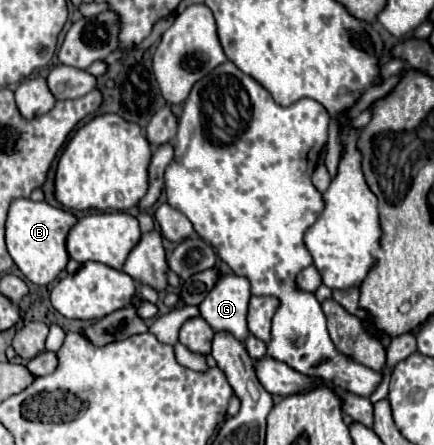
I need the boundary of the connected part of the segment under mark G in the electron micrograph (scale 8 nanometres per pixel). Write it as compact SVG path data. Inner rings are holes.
M225 274L219 278L215 290L199 304L201 316L215 332L229 332L239 342L249 336L247 328L247 306L251 288L247 278Z

